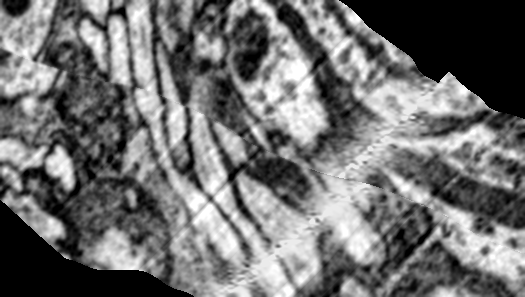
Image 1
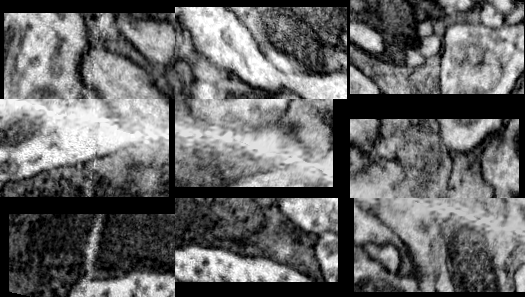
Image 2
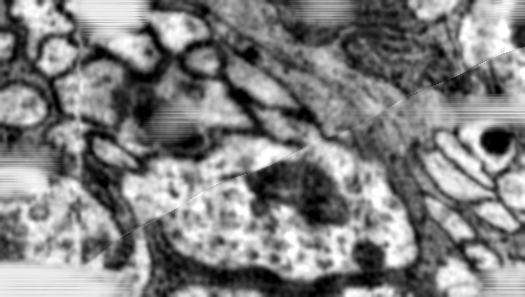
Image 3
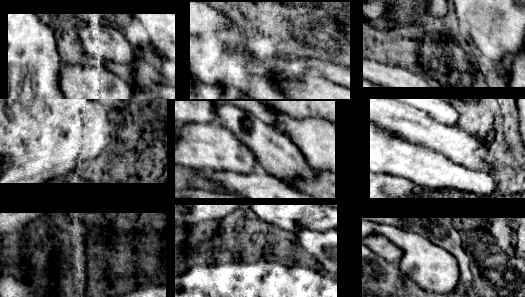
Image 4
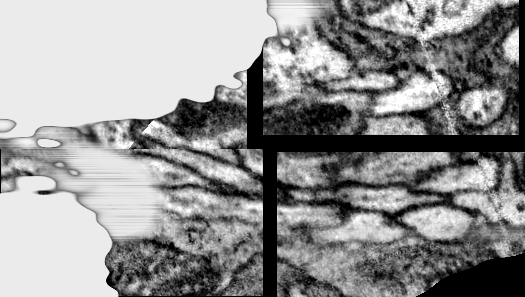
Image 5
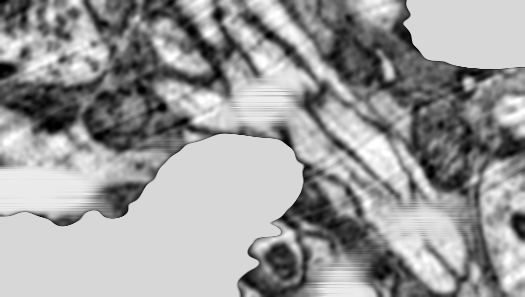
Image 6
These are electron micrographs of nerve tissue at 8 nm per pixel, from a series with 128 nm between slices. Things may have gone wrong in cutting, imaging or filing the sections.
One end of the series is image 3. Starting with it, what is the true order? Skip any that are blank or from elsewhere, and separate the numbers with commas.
3, 5, 1, 6, 4, 2

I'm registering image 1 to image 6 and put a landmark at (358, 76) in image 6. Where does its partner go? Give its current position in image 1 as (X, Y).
(154, 193)

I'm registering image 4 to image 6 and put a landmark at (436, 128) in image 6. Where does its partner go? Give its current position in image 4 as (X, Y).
(429, 47)

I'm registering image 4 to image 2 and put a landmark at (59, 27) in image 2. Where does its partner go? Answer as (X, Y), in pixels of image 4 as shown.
(61, 62)

